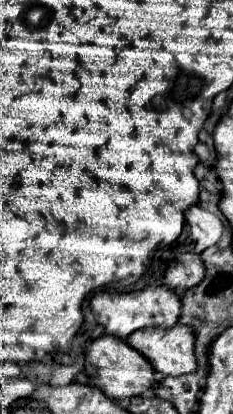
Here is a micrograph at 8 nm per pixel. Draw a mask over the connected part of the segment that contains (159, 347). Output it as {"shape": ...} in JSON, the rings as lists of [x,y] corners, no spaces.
{"shape":[[[191,325],[173,327],[147,327],[127,337],[131,347],[139,349],[159,373],[185,375],[197,371],[195,333]]]}

